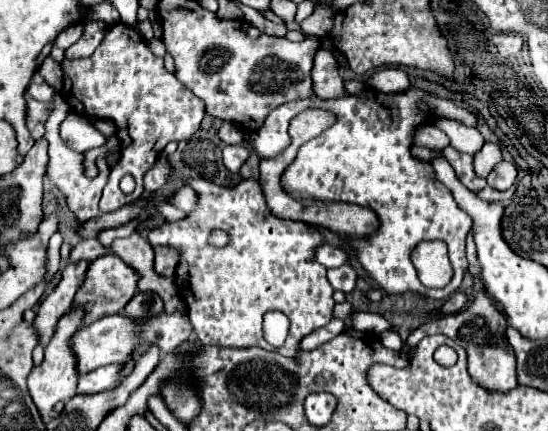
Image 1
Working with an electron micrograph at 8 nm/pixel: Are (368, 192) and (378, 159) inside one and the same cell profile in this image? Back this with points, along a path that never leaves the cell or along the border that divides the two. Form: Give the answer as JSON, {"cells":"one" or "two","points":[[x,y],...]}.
{"cells":"one","points":[[373,175]]}

